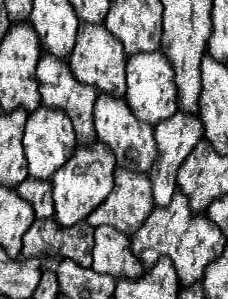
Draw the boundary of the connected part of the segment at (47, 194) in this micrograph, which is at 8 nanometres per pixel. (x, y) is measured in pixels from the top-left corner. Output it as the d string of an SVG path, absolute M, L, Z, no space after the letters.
M27 177L23 183L17 185L17 193L33 205L37 219L53 215L53 185L51 185L51 181L37 183L37 179Z

